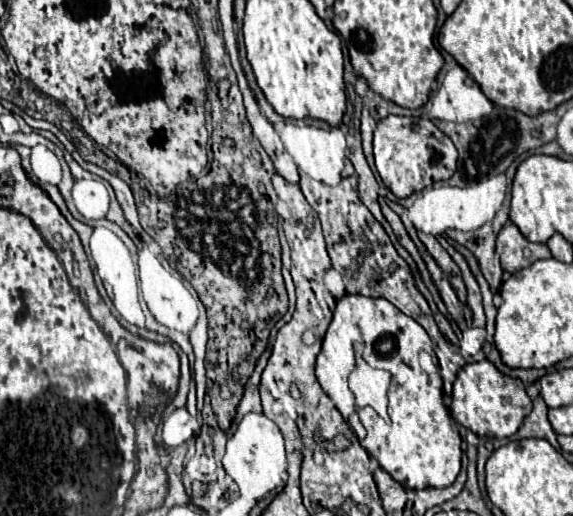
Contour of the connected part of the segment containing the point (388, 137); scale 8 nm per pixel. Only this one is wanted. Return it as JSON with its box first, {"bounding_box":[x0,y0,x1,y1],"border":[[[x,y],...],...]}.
{"bounding_box":[375,116,457,198],"border":[[[387,116],[375,128],[375,166],[383,184],[399,198],[407,198],[433,182],[449,180],[457,168],[457,148],[431,120],[415,116]]]}

